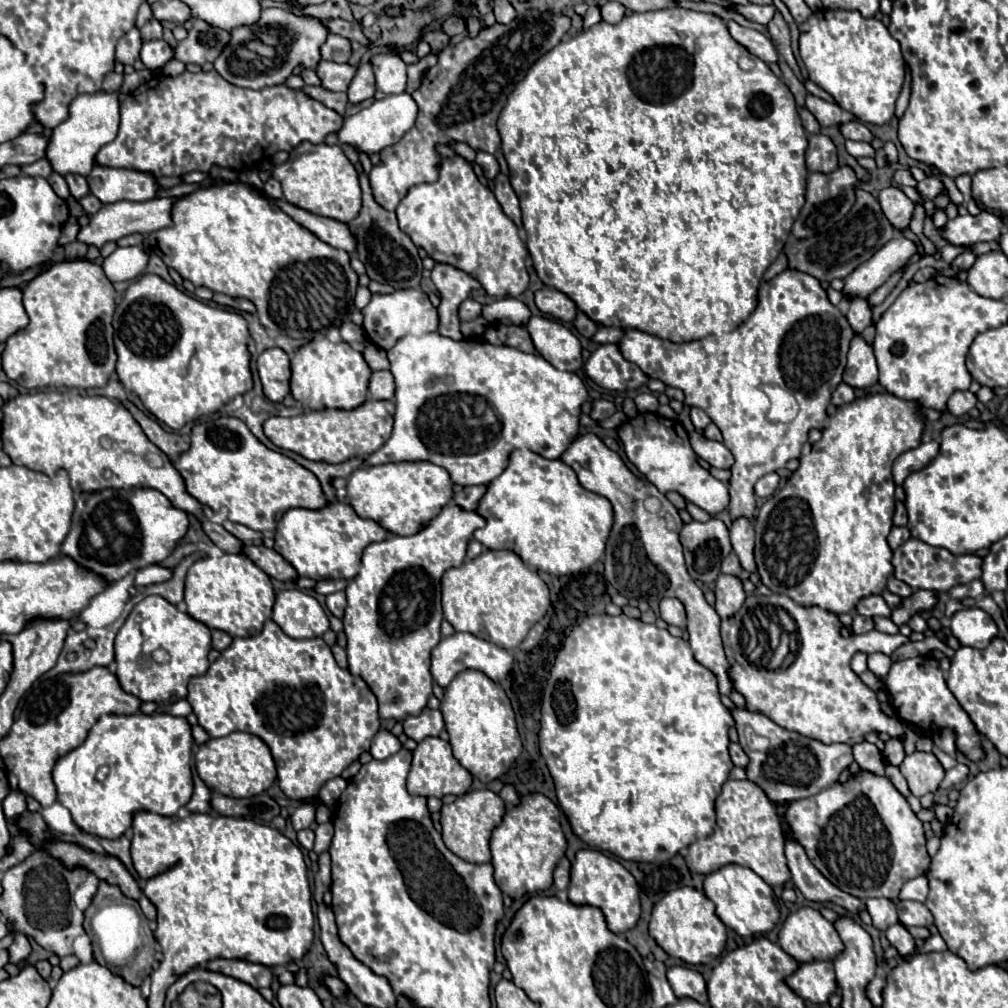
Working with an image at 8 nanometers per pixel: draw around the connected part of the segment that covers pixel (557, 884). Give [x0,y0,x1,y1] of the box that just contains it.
[554,858,570,890]

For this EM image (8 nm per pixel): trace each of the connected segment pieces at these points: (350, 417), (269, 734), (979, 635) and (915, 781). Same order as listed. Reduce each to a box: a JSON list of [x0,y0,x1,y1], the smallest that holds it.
[[264,400,394,464],[186,620,380,800],[950,608,998,648],[900,752,944,796]]

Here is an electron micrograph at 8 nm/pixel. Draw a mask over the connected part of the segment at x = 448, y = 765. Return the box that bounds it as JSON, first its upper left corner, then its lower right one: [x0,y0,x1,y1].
[408,738,472,798]

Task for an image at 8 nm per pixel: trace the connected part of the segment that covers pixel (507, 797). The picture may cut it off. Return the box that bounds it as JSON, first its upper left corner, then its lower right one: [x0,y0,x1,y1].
[500,784,520,804]

